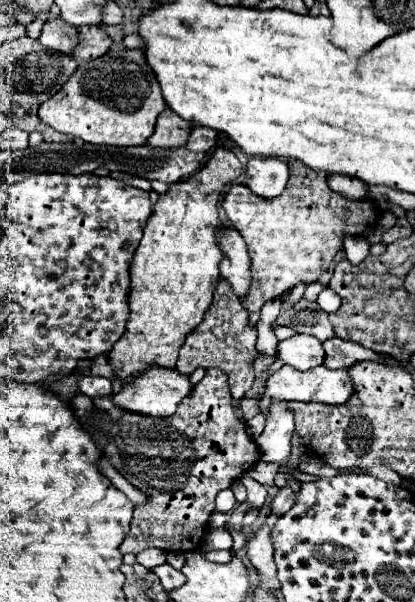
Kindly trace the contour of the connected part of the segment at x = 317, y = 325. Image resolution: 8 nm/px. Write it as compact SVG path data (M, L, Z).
M302 298L298 304L282 304L280 316L272 322L272 330L276 326L292 326L298 328L298 332L306 332L316 336L320 342L334 336L334 330L330 328L328 314L316 308L316 302Z

